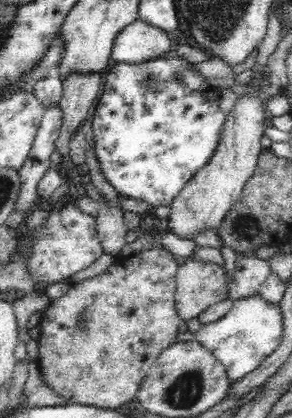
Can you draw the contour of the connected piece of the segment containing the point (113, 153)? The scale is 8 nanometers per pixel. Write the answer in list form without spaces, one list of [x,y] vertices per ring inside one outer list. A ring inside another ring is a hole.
[[[168,51],[150,63],[118,63],[110,69],[102,83],[104,93],[96,105],[92,129],[96,141],[96,159],[104,179],[120,197],[146,201],[152,205],[152,209],[158,209],[160,205],[172,205],[186,183],[210,161],[218,147],[218,135],[222,131],[222,123],[226,121],[222,107],[218,107],[218,91],[212,89],[202,75],[192,71],[192,63],[184,61],[174,51]]]

